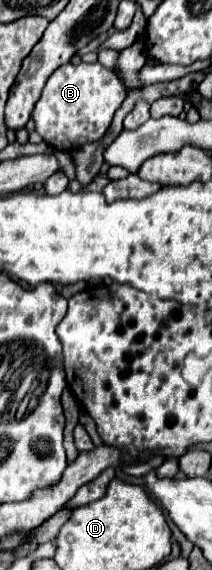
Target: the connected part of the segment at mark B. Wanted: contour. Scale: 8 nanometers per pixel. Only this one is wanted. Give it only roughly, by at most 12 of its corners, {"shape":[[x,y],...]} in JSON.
{"shape":[[62,64],[32,112],[74,152],[108,130],[128,90],[94,64]]}

